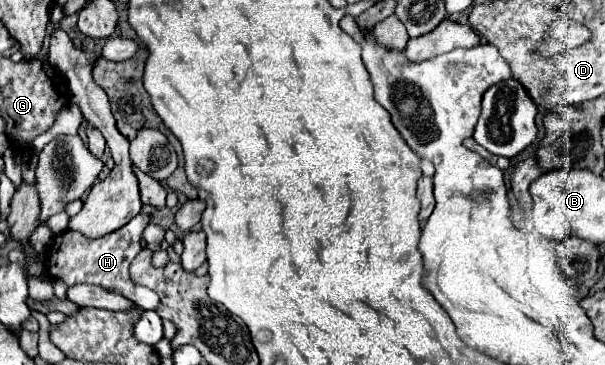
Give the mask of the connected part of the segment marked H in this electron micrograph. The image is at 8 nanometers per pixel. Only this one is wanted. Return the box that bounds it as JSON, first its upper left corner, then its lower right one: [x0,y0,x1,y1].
[44,214,160,310]

